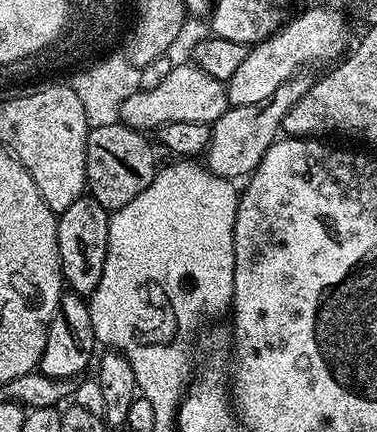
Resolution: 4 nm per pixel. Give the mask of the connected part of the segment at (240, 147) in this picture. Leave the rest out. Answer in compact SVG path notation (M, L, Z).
M300 73L285 81L285 85L280 85L259 105L228 106L227 112L216 123L210 124L211 140L205 152L207 170L217 177L232 181L246 180L257 169L261 157L265 157L265 153L275 144L285 113L289 113L289 109L293 109L293 105L297 105L297 101L301 101L305 93L309 93L312 82L312 76Z

